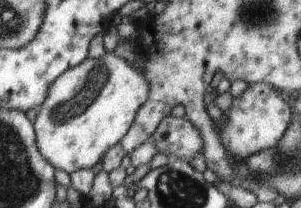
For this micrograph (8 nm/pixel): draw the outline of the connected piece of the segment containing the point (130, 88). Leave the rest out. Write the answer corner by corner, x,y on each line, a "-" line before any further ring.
106,51
97,59
85,59
55,79
46,101
38,109
34,130
39,153
51,167
68,175
92,169
110,147
125,137
147,95
147,79
123,57

